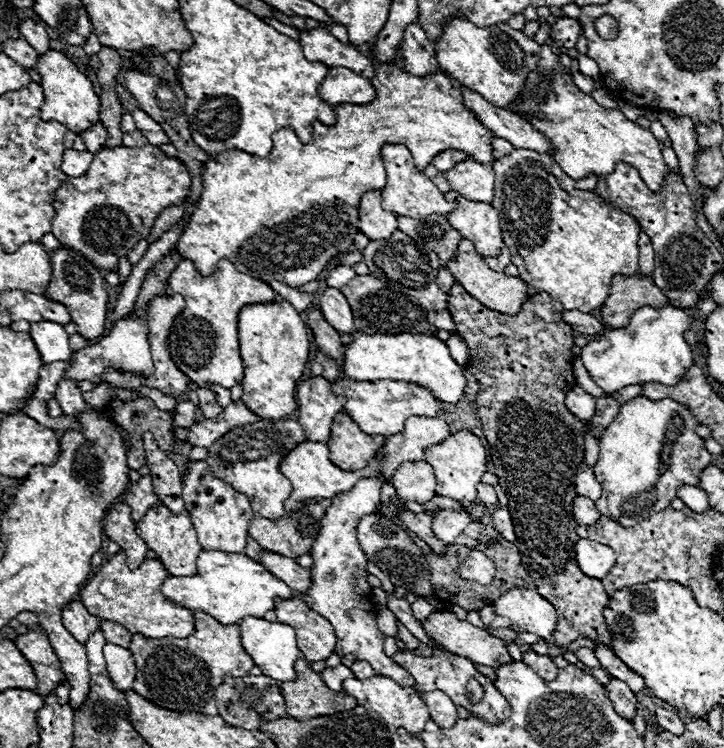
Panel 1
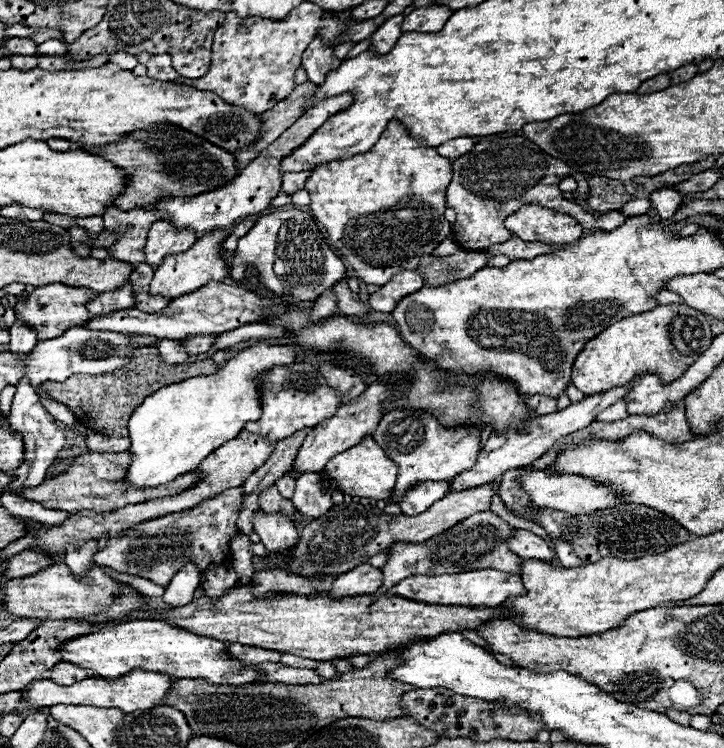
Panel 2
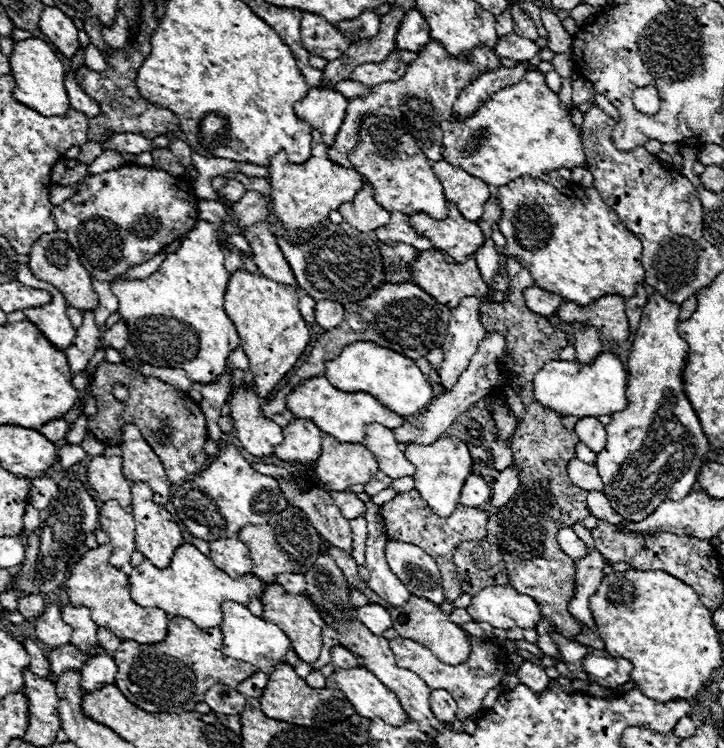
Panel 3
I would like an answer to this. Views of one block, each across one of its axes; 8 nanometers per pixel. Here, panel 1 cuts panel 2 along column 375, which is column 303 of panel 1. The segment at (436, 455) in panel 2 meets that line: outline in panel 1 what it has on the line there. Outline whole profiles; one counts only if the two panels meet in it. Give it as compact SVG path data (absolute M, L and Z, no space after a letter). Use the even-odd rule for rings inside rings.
M262 420L258 424L226 432L220 440L216 440L208 448L206 464L218 480L224 480L236 492L246 494L256 514L268 520L276 520L284 516L284 500L292 492L290 480L278 472L278 462L290 448L294 448L298 442L304 440L306 440L304 430L296 420L276 420L276 422Z

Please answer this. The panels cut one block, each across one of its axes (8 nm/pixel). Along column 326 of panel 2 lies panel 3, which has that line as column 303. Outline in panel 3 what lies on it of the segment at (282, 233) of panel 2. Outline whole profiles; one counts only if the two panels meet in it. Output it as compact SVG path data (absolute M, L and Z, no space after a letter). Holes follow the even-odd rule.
M326 222L320 234L298 246L292 246L288 240L278 236L278 246L284 252L298 286L316 302L336 300L346 306L348 302L358 302L370 296L384 282L384 266L376 242L346 222Z

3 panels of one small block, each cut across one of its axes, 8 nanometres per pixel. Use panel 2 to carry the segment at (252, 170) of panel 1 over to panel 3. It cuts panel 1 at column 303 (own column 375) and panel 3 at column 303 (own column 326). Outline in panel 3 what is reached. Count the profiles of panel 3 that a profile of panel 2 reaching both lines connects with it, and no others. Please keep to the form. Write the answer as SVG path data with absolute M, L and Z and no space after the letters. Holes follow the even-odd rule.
M318 130L312 132L312 152L318 152L318 156L310 156L304 164L292 164L286 158L286 152L278 152L274 160L270 158L268 166L268 184L272 186L270 192L270 214L276 218L276 222L282 224L286 232L298 232L298 230L310 230L318 226L322 220L328 218L332 210L338 210L340 204L352 202L356 192L364 186L364 176L356 170L344 168L328 158L328 148L320 136Z

